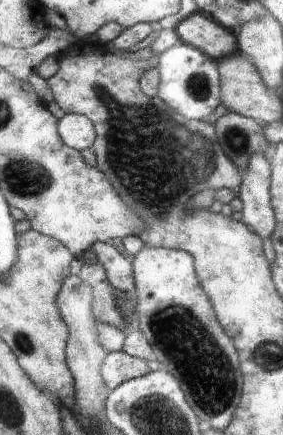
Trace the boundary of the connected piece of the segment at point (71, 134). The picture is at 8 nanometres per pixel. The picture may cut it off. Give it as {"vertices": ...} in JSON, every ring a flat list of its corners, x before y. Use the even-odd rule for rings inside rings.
{"vertices":[[74,113,65,114,60,119,59,133,67,146,78,149,80,152,91,149,96,137,94,125,84,115]]}

